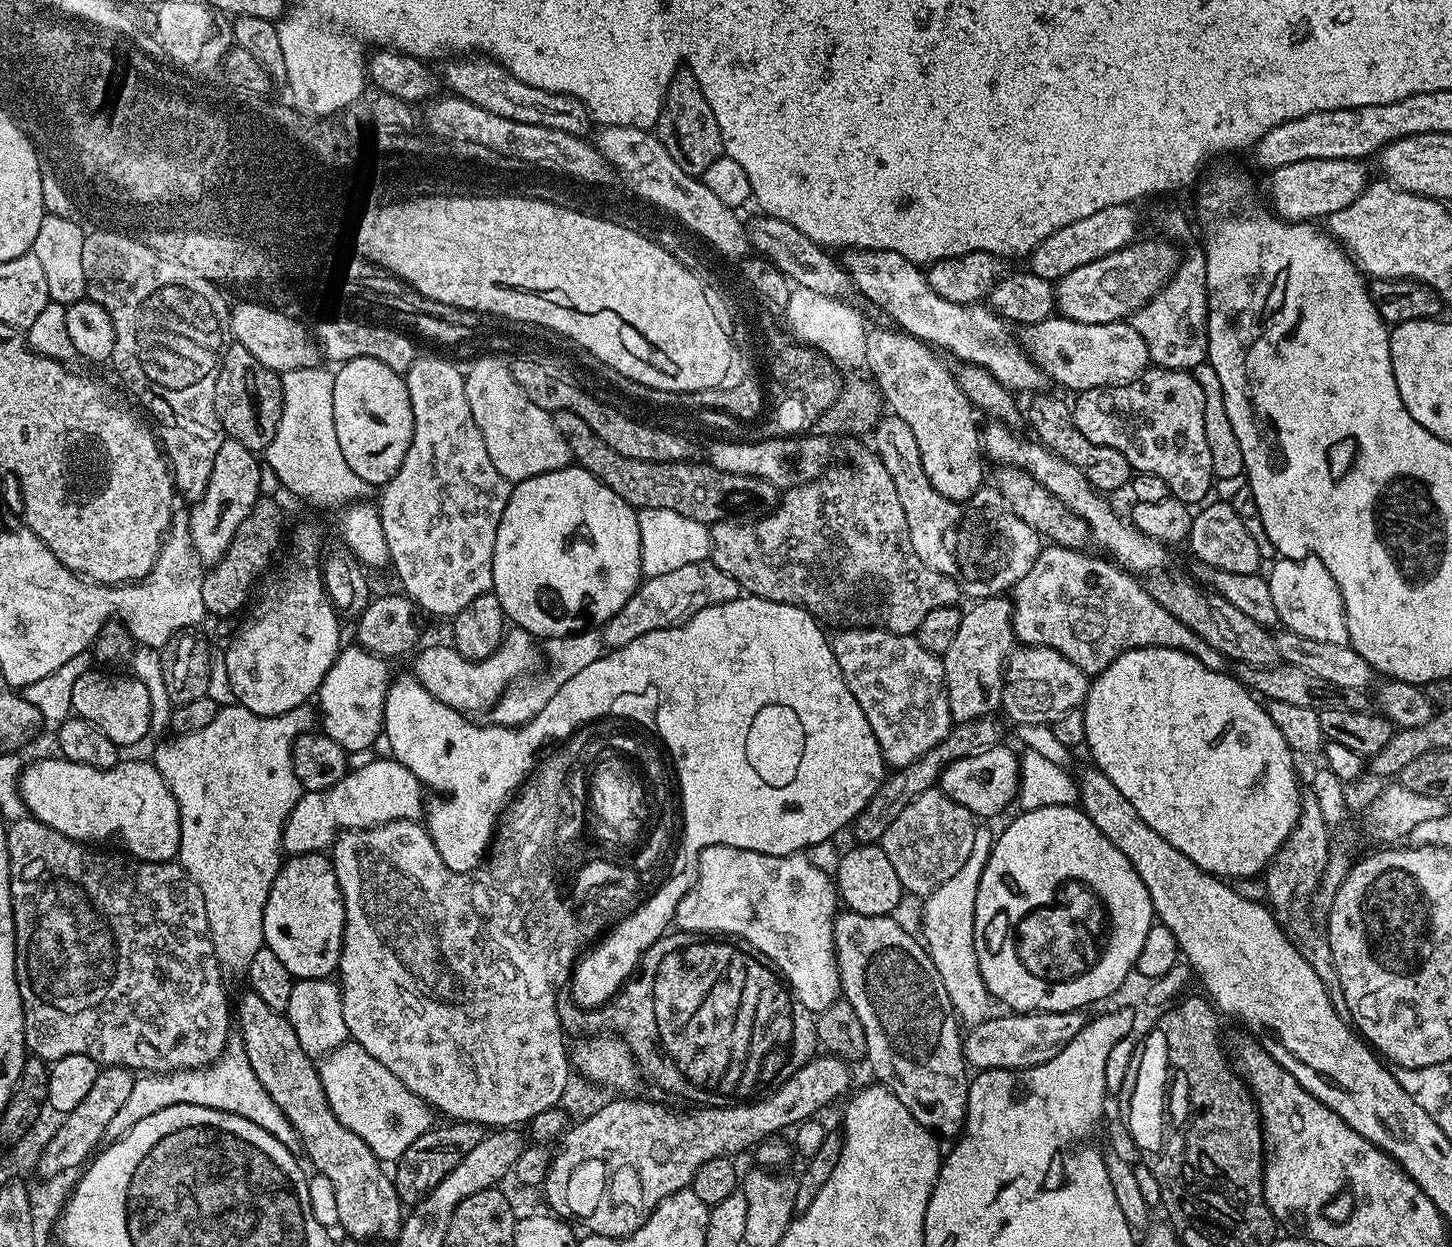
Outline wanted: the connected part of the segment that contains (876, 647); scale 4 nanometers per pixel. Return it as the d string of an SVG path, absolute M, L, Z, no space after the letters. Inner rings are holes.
M844 626L841 629L830 640L834 658L838 658L842 678L846 678L850 694L858 698L858 706L862 706L862 714L866 714L866 722L870 722L874 738L878 738L885 765L889 769L904 768L914 763L919 756L926 755L931 748L938 747L947 738L954 718L950 702L947 701L941 657L924 649L915 635L899 636L887 632L885 628L871 626Z

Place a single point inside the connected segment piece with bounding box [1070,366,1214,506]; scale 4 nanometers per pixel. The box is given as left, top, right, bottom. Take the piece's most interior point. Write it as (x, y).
(1156, 427)

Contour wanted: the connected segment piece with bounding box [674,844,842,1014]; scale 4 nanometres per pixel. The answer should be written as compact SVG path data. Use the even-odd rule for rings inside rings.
M721 844L706 846L700 852L698 866L694 870L696 885L681 895L674 924L681 932L698 932L701 936L750 942L765 961L775 965L779 975L796 995L796 1003L806 1006L808 1012L819 1014L830 1010L832 1003L842 996L834 936L837 915L828 912L829 873L827 876L814 861L806 857L798 852L789 856L775 856Z

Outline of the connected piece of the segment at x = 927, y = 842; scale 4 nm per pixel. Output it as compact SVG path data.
M932 786L908 800L906 810L890 822L886 834L878 843L886 858L890 858L905 893L912 895L913 892L919 898L926 898L938 890L942 882L954 878L954 874L962 870L966 858L970 858L970 850L974 850L977 827L978 818L974 813L954 802L954 798L940 791L939 787Z

